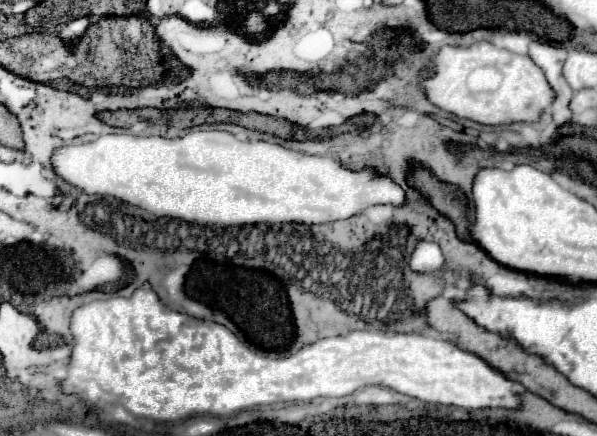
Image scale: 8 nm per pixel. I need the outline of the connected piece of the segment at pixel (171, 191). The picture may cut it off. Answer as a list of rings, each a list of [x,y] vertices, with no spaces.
[[[206,130],[206,132],[190,132],[182,138],[160,138],[160,136],[150,136],[150,138],[142,138],[142,136],[128,136],[128,134],[108,134],[108,136],[100,136],[94,142],[88,144],[80,144],[80,146],[66,146],[60,148],[54,158],[52,158],[52,166],[56,170],[56,174],[60,174],[68,184],[82,188],[88,194],[110,194],[116,196],[122,202],[140,206],[156,216],[168,216],[168,218],[180,218],[186,222],[210,222],[210,224],[218,224],[218,226],[244,226],[244,224],[258,224],[258,222],[266,222],[266,224],[284,224],[284,222],[294,222],[294,224],[322,224],[322,222],[332,222],[332,220],[342,220],[342,218],[350,218],[352,214],[362,212],[366,206],[372,204],[402,204],[404,202],[404,192],[400,190],[400,186],[396,186],[390,178],[386,176],[376,176],[372,170],[362,170],[362,172],[350,172],[346,168],[342,168],[334,158],[326,158],[326,156],[308,156],[302,152],[292,152],[286,150],[278,144],[268,144],[268,142],[240,142],[236,136],[222,132],[222,130]]]

